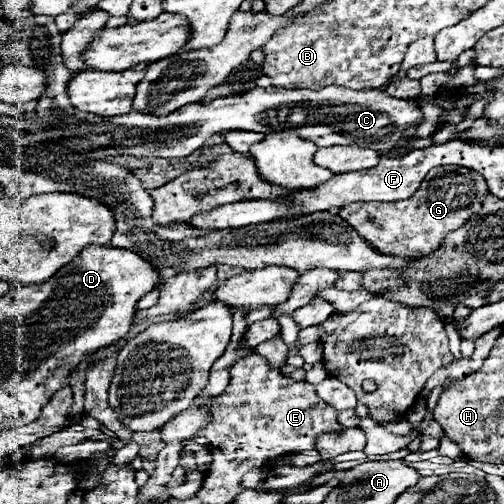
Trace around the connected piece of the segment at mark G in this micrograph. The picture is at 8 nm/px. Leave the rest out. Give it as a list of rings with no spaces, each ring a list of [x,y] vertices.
[[[435,168],[421,182],[419,190],[401,202],[353,202],[341,208],[339,216],[347,220],[357,234],[381,254],[391,256],[427,256],[441,246],[447,232],[463,226],[481,208],[483,196],[487,196],[487,184],[475,170]]]

